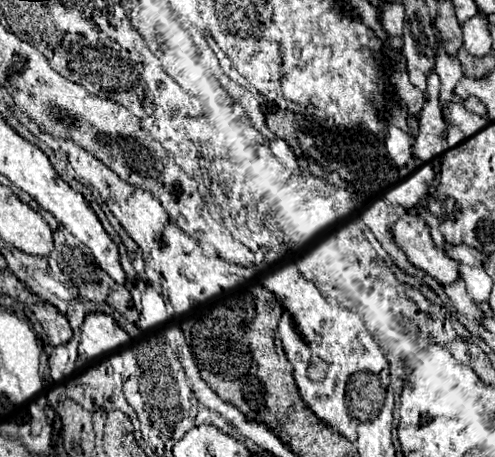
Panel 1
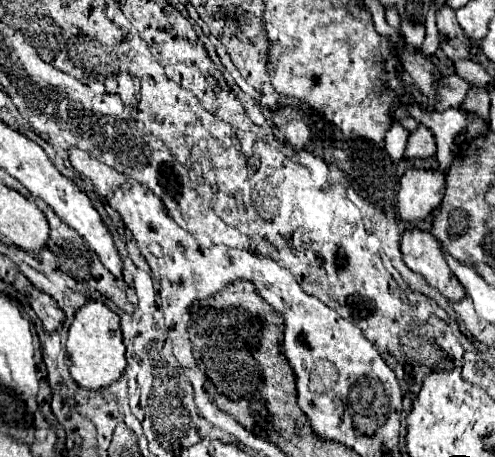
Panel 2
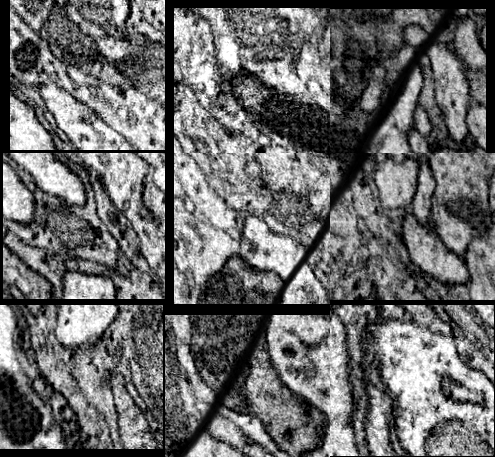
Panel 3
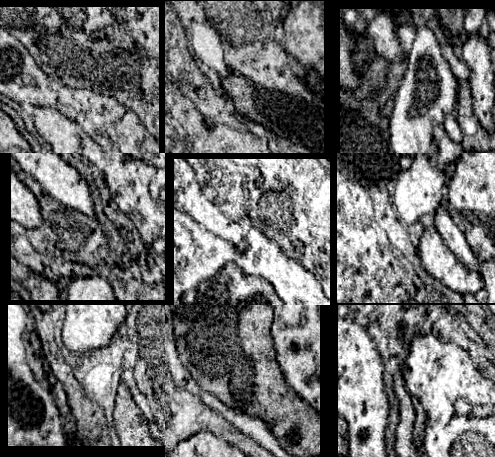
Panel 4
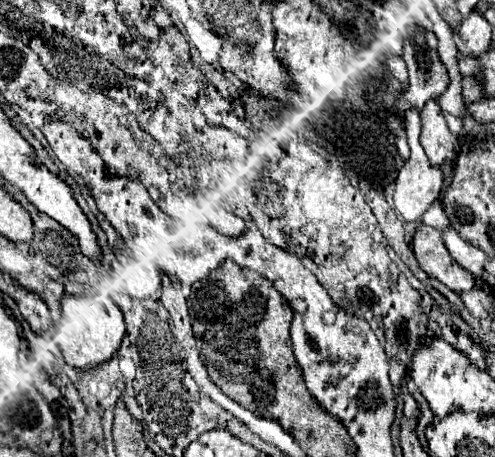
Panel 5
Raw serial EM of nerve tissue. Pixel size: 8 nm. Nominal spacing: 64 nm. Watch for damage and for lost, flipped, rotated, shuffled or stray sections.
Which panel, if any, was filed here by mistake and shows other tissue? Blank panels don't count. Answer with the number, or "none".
none

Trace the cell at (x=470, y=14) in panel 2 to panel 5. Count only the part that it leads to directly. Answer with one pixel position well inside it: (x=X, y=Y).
(x=475, y=31)

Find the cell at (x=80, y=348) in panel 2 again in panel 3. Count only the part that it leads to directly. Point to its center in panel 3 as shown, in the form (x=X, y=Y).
(x=86, y=309)

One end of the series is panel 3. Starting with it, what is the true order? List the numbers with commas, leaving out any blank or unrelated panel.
3, 4, 5, 1, 2

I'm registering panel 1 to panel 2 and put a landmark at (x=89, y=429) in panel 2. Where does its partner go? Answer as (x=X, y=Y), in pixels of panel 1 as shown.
(x=84, y=420)

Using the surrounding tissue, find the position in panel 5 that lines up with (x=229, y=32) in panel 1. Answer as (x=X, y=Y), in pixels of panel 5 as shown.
(x=222, y=32)

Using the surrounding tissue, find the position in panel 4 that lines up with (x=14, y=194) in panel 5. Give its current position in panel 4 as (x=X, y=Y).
(x=29, y=184)

